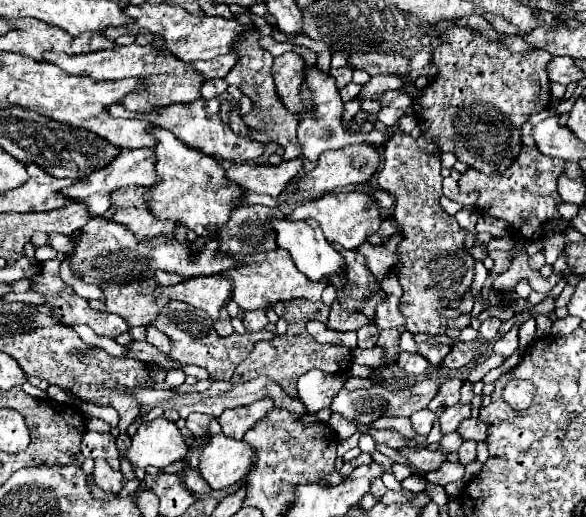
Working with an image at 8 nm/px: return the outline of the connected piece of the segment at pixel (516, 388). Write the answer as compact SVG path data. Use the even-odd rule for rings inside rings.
M508 381L508 385L502 392L502 398L510 403L512 409L518 409L518 411L524 411L524 407L528 407L528 403L532 401L532 395L534 395L534 387L532 383L528 381Z

